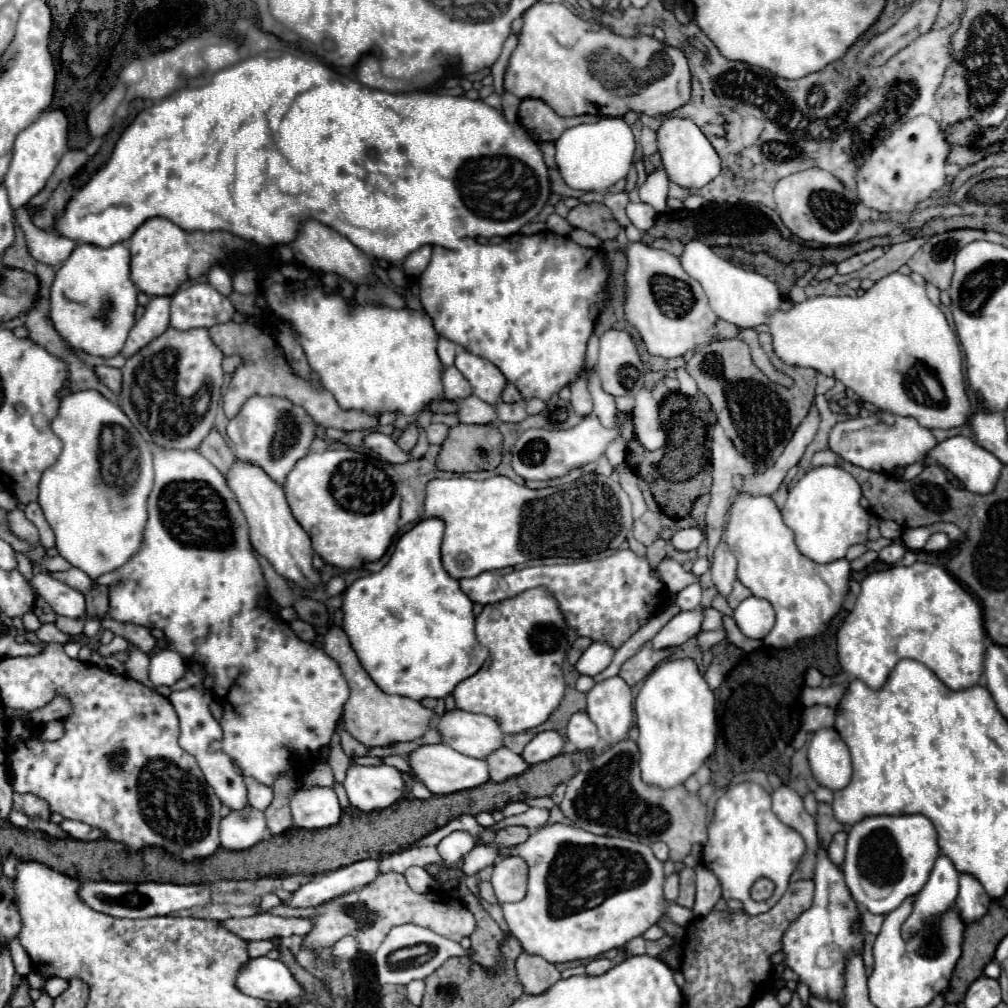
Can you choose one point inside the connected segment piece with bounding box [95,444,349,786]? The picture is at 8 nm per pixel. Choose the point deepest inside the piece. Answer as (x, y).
(195, 577)

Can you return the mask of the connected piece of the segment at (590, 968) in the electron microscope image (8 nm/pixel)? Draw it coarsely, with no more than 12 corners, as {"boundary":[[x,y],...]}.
{"boundary":[[595,958],[587,964],[589,976],[601,976],[611,966],[607,958]]}

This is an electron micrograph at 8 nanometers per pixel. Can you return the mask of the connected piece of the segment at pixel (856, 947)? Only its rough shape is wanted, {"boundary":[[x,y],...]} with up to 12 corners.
{"boundary":[[817,850],[815,900],[783,936],[811,996],[843,1004],[863,950],[841,868]]}

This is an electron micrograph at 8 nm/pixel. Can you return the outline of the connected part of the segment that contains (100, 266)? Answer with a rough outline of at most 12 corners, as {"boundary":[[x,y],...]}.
{"boundary":[[77,244],[51,286],[75,348],[115,356],[135,322],[125,244]]}

